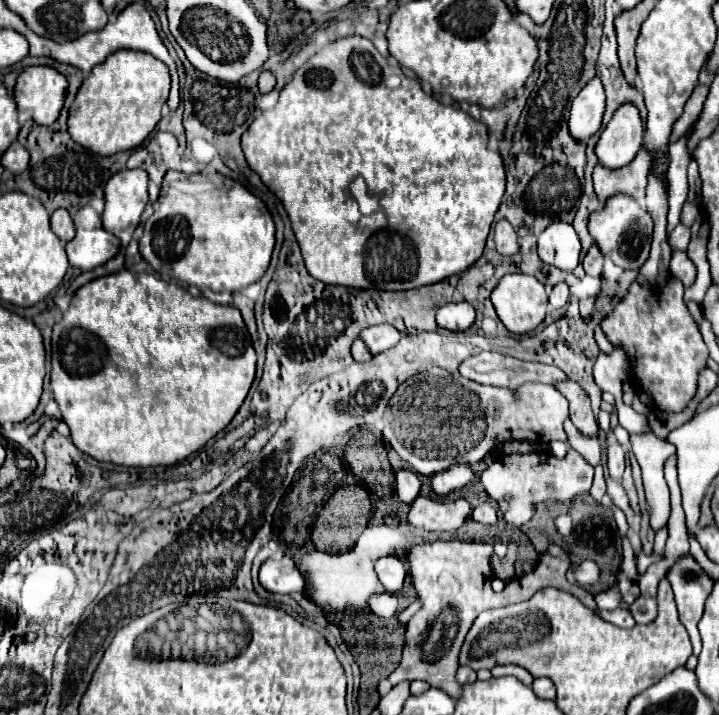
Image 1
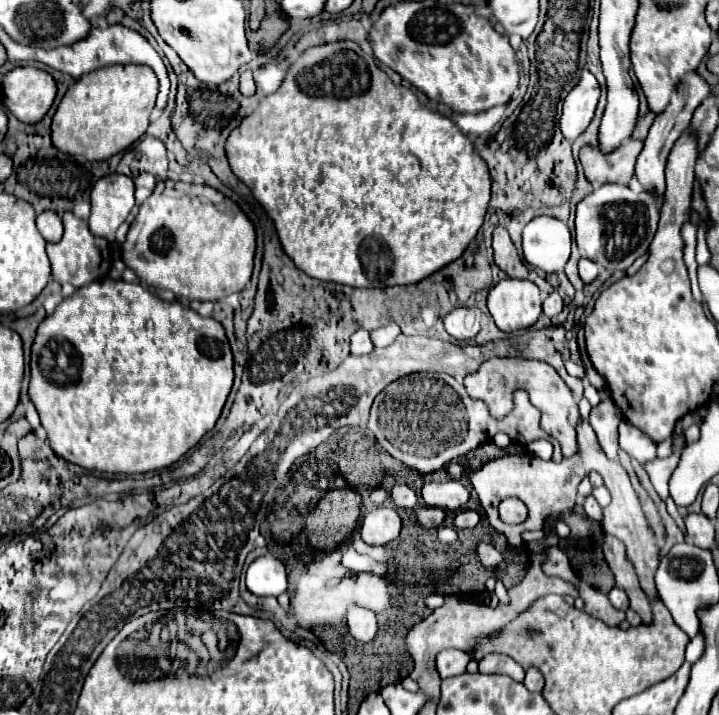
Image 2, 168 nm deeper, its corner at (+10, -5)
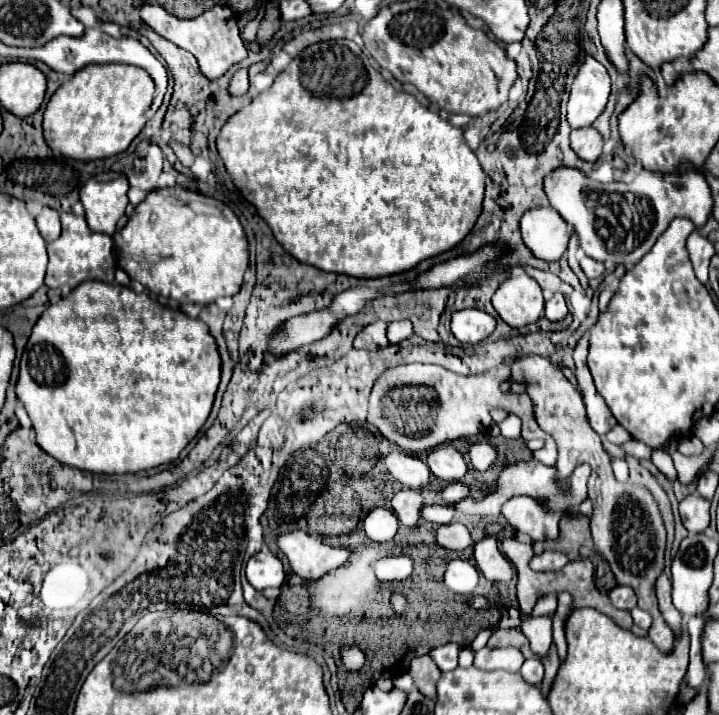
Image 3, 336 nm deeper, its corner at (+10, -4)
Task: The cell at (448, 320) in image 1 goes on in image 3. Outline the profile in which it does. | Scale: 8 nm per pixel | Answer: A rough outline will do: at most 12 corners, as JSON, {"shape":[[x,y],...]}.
{"shape":[[476,308],[452,312],[452,334],[464,344],[486,340],[496,320]]}

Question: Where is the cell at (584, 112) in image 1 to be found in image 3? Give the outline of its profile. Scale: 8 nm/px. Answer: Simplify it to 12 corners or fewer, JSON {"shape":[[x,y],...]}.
{"shape":[[592,56],[570,98],[570,128],[592,126],[610,96],[610,76]]}

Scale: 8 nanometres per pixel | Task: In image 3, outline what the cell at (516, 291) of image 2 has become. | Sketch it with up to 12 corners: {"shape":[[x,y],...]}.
{"shape":[[524,272],[504,280],[494,310],[512,328],[544,312],[538,282]]}

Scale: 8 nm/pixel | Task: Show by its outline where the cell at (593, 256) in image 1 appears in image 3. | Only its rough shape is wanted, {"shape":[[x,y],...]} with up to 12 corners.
{"shape":[[582,258],[580,266],[588,278],[598,278],[604,264],[592,258]]}

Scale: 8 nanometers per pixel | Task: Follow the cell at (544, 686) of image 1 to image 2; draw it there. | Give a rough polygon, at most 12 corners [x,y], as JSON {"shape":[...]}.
{"shape":[[528,667],[524,685],[528,691],[542,691],[544,677]]}

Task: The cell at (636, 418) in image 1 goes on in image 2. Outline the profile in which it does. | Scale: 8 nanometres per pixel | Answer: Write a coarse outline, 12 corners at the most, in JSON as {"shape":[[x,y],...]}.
{"shape":[[630,421],[620,423],[620,447],[640,465],[656,459],[656,443]]}

